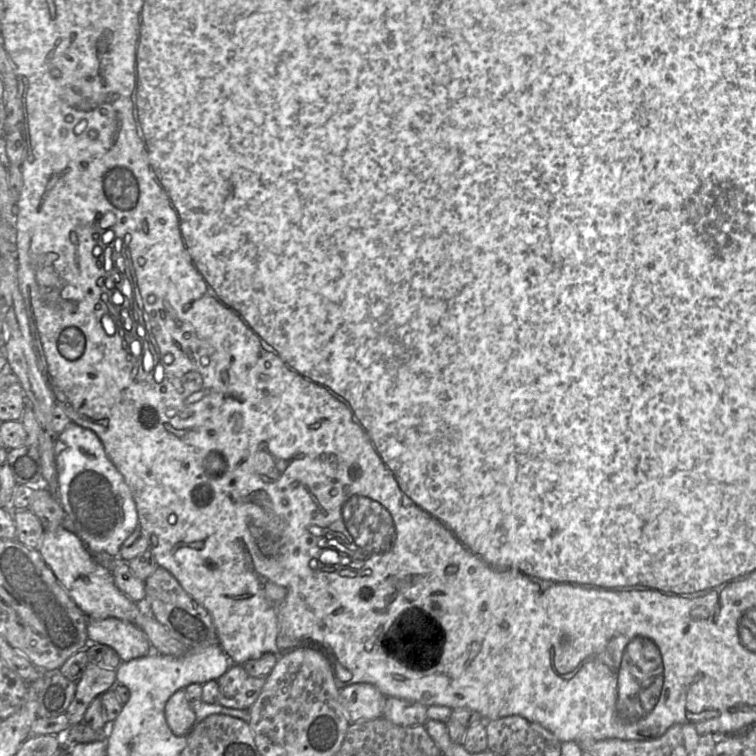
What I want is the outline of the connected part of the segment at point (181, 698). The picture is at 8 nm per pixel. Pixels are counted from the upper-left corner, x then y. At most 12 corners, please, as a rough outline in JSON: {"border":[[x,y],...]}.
{"border":[[185,689],[167,701],[165,718],[177,736],[197,724]]}

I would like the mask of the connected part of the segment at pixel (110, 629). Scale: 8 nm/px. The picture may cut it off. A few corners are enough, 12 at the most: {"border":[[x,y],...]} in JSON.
{"border":[[115,617],[89,619],[90,643],[122,662],[153,651],[138,626]]}

